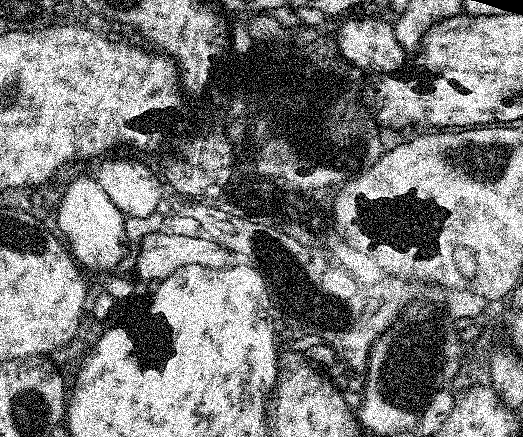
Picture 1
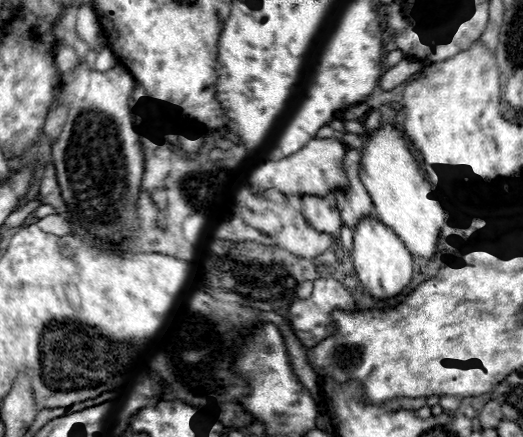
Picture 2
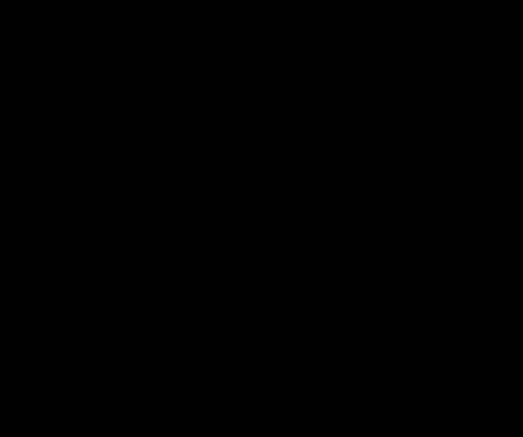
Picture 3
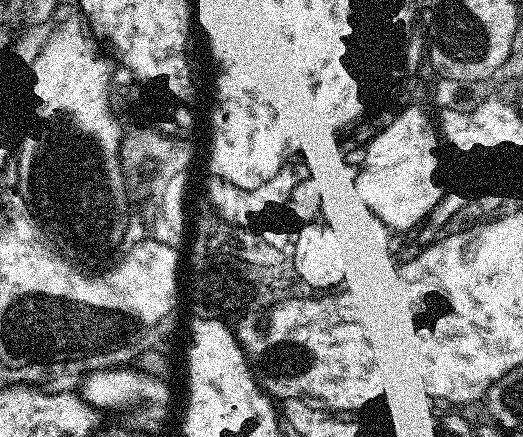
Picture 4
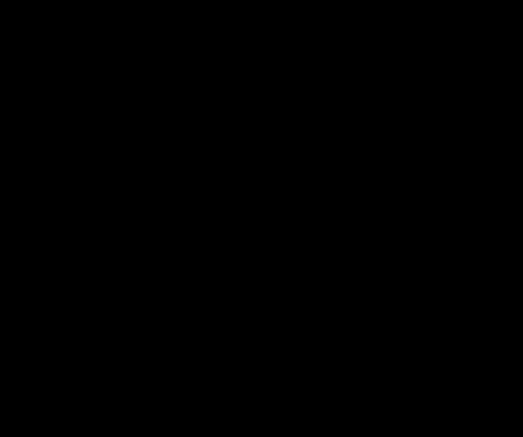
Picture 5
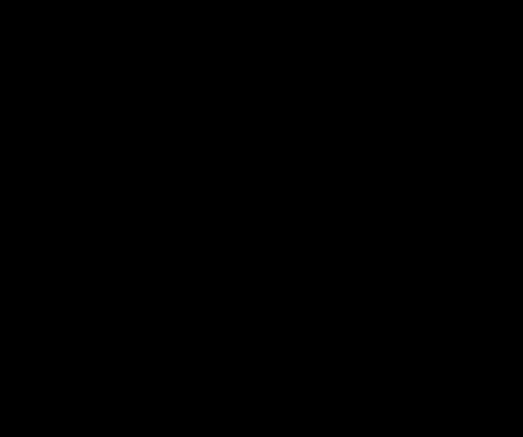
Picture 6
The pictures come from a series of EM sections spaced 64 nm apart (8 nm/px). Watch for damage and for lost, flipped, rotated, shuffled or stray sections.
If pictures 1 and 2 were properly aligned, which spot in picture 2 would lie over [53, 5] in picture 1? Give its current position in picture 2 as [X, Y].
[504, 406]

